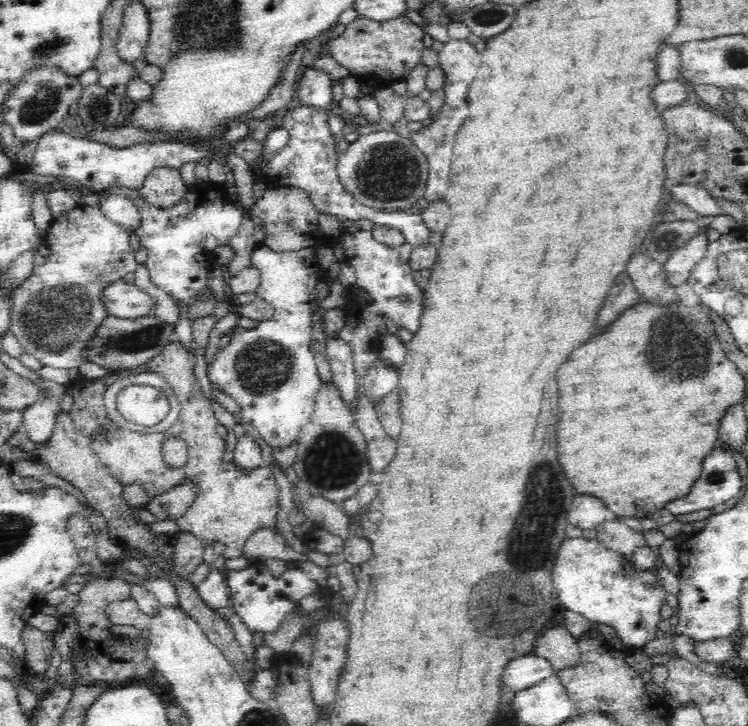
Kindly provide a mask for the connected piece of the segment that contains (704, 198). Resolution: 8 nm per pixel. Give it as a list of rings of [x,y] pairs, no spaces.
[[[672,184],[672,201],[689,206],[702,217],[713,218],[720,215],[716,199],[704,188],[691,184]]]

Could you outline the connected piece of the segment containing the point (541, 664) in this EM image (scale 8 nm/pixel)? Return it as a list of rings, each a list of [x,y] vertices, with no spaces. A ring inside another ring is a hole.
[[[534,654],[516,657],[510,660],[502,674],[502,688],[520,692],[536,686],[538,682],[553,676],[550,661]]]

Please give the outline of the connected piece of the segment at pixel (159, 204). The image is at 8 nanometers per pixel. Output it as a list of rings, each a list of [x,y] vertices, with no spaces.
[[[158,168],[146,176],[139,192],[141,198],[154,208],[168,210],[180,203],[190,186],[186,185],[179,170]]]

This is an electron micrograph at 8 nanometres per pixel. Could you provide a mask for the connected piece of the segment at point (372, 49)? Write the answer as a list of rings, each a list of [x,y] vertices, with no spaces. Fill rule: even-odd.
[[[406,13],[380,22],[358,16],[347,22],[342,35],[326,40],[326,44],[320,46],[320,57],[332,55],[352,76],[364,75],[366,80],[375,75],[377,80],[384,79],[388,82],[403,80],[422,60],[424,34],[424,30],[412,22]]]

